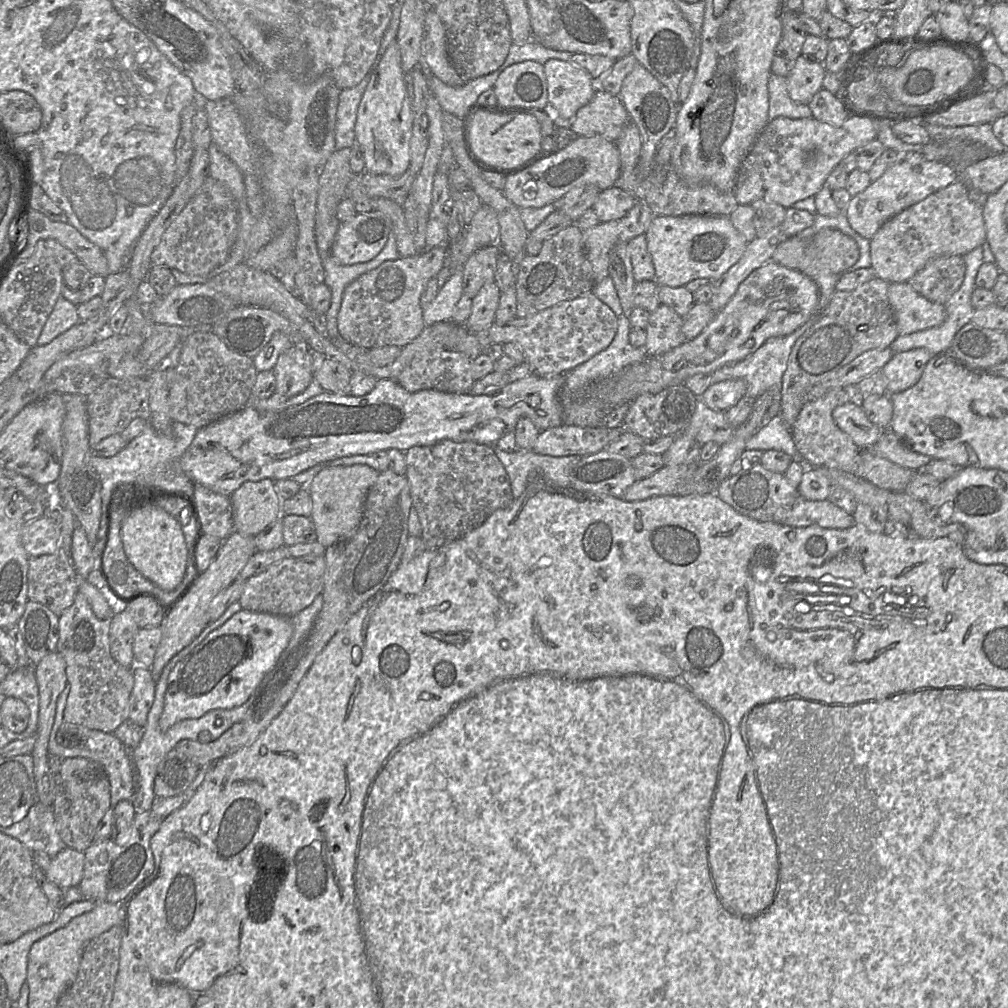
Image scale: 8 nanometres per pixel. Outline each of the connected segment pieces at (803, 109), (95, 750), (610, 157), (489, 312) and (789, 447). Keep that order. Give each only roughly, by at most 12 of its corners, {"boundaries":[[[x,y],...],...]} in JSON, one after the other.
{"boundaries":[[[770,74],[769,121],[811,118],[808,105],[793,101],[786,77]],[[70,685],[57,699],[48,753],[105,768],[110,807],[131,802],[134,772],[113,733],[65,722]],[[578,136],[506,178],[518,208],[556,204],[621,173],[615,142]],[[494,280],[472,299],[464,326],[473,333],[495,321],[500,290]],[[774,416],[747,442],[746,450],[777,450],[803,462],[790,428]]]}

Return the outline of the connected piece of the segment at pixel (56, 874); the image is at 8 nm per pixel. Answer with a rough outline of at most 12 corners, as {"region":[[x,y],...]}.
{"region":[[65,847],[51,858],[46,879],[61,890],[83,876],[83,852]]}

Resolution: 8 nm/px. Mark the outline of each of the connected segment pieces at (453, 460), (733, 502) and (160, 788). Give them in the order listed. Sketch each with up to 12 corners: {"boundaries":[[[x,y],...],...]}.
{"boundaries":[[[443,440],[405,451],[427,549],[514,500],[494,448]],[[760,463],[715,494],[740,514],[794,527],[846,529],[851,514],[804,498]],[[172,749],[159,763],[156,797],[183,793],[200,767]]]}

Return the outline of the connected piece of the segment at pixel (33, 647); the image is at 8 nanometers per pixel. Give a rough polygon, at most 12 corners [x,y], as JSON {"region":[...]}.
{"region":[[28,600],[17,622],[35,665],[57,651],[59,617]]}

